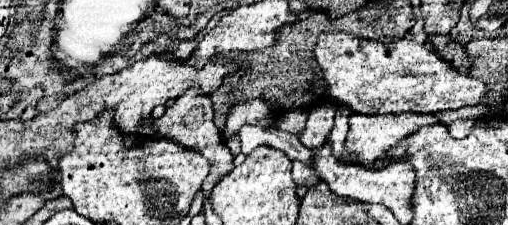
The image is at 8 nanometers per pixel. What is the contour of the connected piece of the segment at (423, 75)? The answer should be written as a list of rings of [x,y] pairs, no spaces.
[[[345,32],[320,34],[314,56],[324,72],[328,96],[356,114],[434,114],[482,104],[486,86],[480,78],[460,74],[436,50],[402,38],[398,42],[376,42]]]

